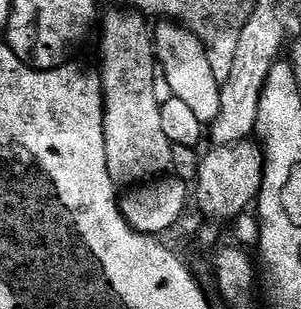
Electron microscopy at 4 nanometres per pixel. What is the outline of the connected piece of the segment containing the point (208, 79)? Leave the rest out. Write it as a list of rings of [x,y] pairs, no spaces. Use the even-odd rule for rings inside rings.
[[[166,19],[154,26],[155,60],[161,70],[162,80],[169,83],[170,96],[181,99],[205,123],[213,122],[221,111],[220,81],[213,75],[213,67],[209,67],[209,55],[205,55],[205,47],[197,35],[193,35],[184,25]]]

